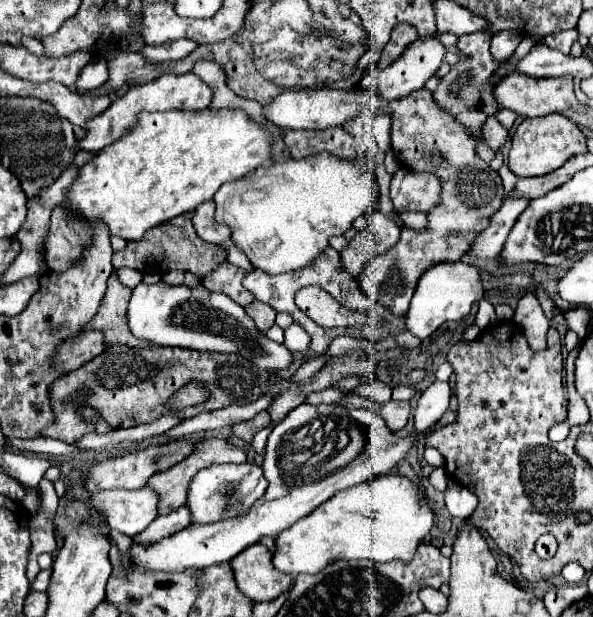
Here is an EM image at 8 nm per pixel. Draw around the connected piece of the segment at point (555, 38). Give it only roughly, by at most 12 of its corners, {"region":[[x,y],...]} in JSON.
{"region":[[575,29],[551,33],[543,43],[547,47],[569,53],[577,41]]}

